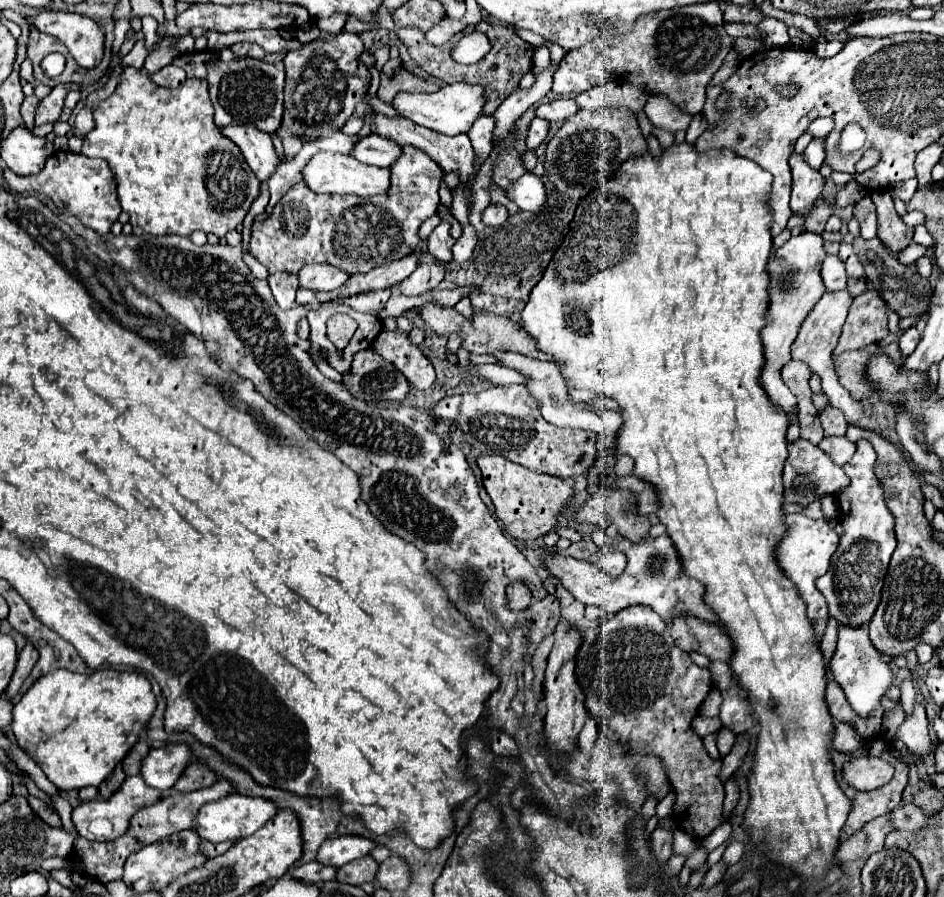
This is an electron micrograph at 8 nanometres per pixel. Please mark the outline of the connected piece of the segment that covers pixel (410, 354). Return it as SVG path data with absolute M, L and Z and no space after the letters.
M381 332L375 338L377 354L391 360L393 366L419 390L427 390L435 382L435 370L423 352L407 340L403 332Z

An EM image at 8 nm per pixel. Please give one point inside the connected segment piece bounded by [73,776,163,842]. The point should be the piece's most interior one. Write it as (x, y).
(103, 820)

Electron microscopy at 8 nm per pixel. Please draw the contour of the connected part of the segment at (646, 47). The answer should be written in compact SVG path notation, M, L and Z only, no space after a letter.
M715 2L657 10L641 16L635 28L621 38L603 34L595 42L569 50L555 72L553 92L557 96L577 96L599 84L621 80L645 94L665 96L687 114L699 114L705 102L705 86L721 68L729 50L731 38L723 30L723 12Z

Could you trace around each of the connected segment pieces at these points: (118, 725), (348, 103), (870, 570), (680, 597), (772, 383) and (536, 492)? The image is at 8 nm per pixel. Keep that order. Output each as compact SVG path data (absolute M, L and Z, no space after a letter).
M57 668L41 676L17 702L11 732L47 778L59 790L69 792L83 786L99 786L109 778L115 766L139 742L141 732L147 732L155 708L157 700L143 674L99 670L87 676Z
M341 32L329 42L317 38L305 44L301 52L289 52L283 60L287 70L283 128L293 130L303 140L317 140L327 132L339 130L371 86L369 70L357 60L361 52L359 36L349 32Z
M867 440L857 442L855 456L843 466L849 476L849 486L837 494L841 526L845 534L841 536L839 548L833 554L833 562L825 576L817 580L817 588L829 602L829 616L839 624L861 626L873 616L881 594L881 578L889 566L889 558L897 546L893 534L893 514L885 502L885 490L875 476L877 454Z
M667 534L655 538L649 544L633 544L627 552L627 568L619 578L605 576L591 562L575 560L571 556L561 554L545 558L545 564L551 570L551 574L557 580L561 580L561 584L575 596L575 600L583 602L585 606L593 604L601 608L605 614L613 614L633 604L643 604L651 606L663 620L671 620L671 616L693 614L703 620L709 620L711 624L719 624L717 618L713 618L713 612L703 604L703 586L697 580L681 574L673 542L669 542Z
M795 232L791 236L791 240L787 244L783 244L769 260L771 324L767 324L761 330L761 338L763 338L763 346L765 346L765 358L767 358L761 384L767 390L767 394L771 396L771 400L775 404L779 404L783 410L787 410L787 414L791 414L791 410L797 406L797 400L795 400L793 392L783 384L781 368L791 358L789 348L791 348L793 340L797 338L799 324L803 322L803 318L813 308L813 302L817 302L817 298L821 298L821 294L825 292L825 286L823 286L821 276L819 276L819 270L821 270L819 266L821 266L823 258L825 258L825 250L823 250L823 238L819 234Z
M495 454L479 456L477 464L483 474L485 490L495 506L495 514L505 524L507 532L513 538L535 540L553 530L553 526L557 524L557 512L561 510L565 500L573 494L573 490L569 490L569 484L565 480L537 474Z

